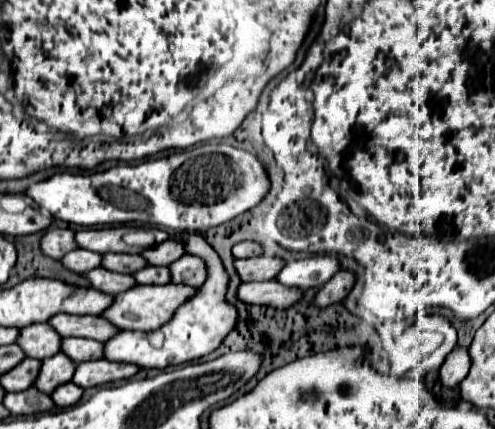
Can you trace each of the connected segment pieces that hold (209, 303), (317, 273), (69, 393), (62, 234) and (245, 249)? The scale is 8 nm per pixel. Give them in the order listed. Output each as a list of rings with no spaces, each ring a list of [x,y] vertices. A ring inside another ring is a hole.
[[[172,234],[170,240],[176,240],[184,244],[184,250],[188,254],[200,256],[206,262],[208,276],[202,286],[196,288],[196,294],[188,298],[174,316],[160,326],[156,332],[134,332],[134,330],[120,330],[110,340],[104,342],[104,358],[114,362],[132,362],[140,368],[158,368],[164,370],[168,366],[178,366],[190,360],[198,360],[210,352],[214,352],[220,346],[220,340],[232,330],[232,324],[236,324],[236,308],[232,308],[226,300],[226,286],[228,286],[228,274],[220,262],[220,256],[216,250],[204,240],[202,234]],[[154,338],[160,342],[156,344]]]
[[[312,256],[304,260],[288,262],[276,280],[284,286],[294,286],[300,290],[306,288],[320,288],[324,282],[328,282],[338,272],[338,260],[332,256]]]
[[[66,382],[66,384],[60,384],[50,396],[52,396],[52,400],[54,400],[56,406],[68,408],[68,406],[74,406],[80,400],[82,392],[84,390],[80,386],[76,386],[74,382]]]
[[[48,228],[46,234],[40,238],[40,250],[42,254],[60,260],[66,252],[78,248],[74,242],[74,232],[68,228]]]
[[[238,242],[232,248],[232,254],[234,254],[234,258],[252,258],[252,256],[260,256],[262,248],[256,242]]]

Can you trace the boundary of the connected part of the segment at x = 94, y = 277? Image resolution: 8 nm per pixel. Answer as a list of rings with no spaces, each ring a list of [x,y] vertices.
[[[94,268],[90,272],[84,272],[84,276],[90,280],[92,288],[96,288],[104,294],[110,294],[110,296],[116,296],[116,292],[124,292],[126,288],[132,288],[136,284],[132,276],[118,274],[118,272],[106,270],[106,268]]]

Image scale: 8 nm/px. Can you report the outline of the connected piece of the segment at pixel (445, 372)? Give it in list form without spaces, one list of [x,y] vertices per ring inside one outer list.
[[[454,348],[446,360],[446,364],[440,368],[440,382],[444,388],[456,388],[468,374],[470,368],[470,356],[466,348]]]

